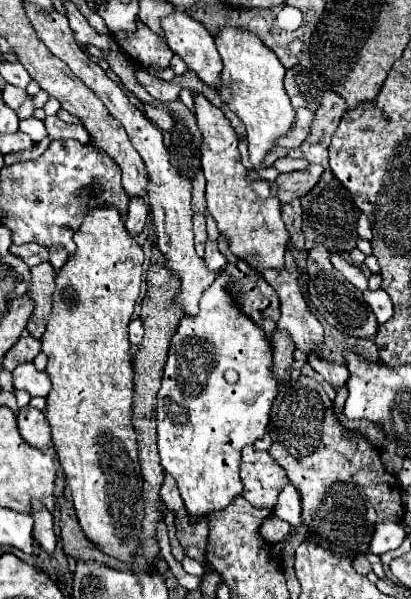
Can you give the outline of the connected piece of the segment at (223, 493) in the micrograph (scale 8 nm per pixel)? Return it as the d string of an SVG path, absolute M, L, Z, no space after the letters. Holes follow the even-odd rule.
M220 272L218 278L214 280L214 284L204 292L204 296L200 298L200 312L196 318L182 318L180 326L178 326L178 332L176 336L172 338L172 344L170 344L170 350L168 350L168 360L166 360L166 366L164 366L164 378L162 378L162 386L158 390L158 406L156 406L156 426L158 426L158 452L160 452L160 464L164 468L166 474L170 474L176 484L178 484L178 490L180 490L180 496L184 500L184 506L188 510L188 516L190 518L206 518L210 512L214 510L224 510L228 504L234 502L236 496L240 496L244 492L244 484L240 482L240 452L244 446L248 444L254 444L258 438L262 438L266 434L266 426L268 426L268 418L270 418L270 408L272 408L272 400L276 398L276 390L278 390L278 384L276 380L272 378L272 352L270 352L270 344L266 342L266 336L264 332L254 324L250 322L240 310L234 308L232 304L232 298L228 296L226 292L226 286L228 284L228 274L226 272ZM228 370L236 370L238 374L238 382L230 384L226 380L226 374Z

